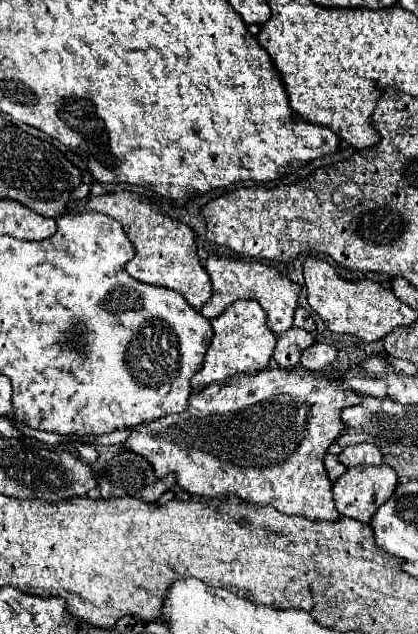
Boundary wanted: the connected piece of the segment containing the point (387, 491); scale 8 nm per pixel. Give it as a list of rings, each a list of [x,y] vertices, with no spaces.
[[[382,463],[382,465],[358,465],[358,467],[350,467],[334,483],[334,487],[332,487],[334,501],[336,501],[336,509],[344,517],[352,517],[356,521],[370,523],[370,519],[376,513],[376,509],[392,495],[396,483],[398,483],[396,471],[390,465],[384,465]]]

